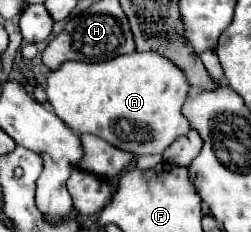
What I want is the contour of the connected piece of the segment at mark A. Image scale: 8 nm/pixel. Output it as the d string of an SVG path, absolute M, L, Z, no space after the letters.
M133 52L95 64L63 62L47 74L45 82L47 102L73 132L95 134L137 156L161 154L175 138L189 132L189 122L185 122L181 114L187 90L185 74L181 74L173 62L167 62L165 56L153 52Z

